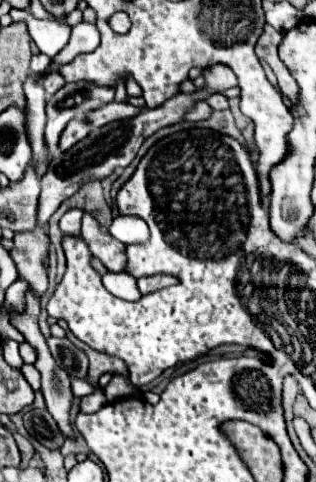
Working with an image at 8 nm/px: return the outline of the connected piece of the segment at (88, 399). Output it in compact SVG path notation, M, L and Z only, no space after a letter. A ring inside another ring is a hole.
M96 390L94 394L82 398L82 412L98 412L102 404L106 404L104 392L102 390Z

